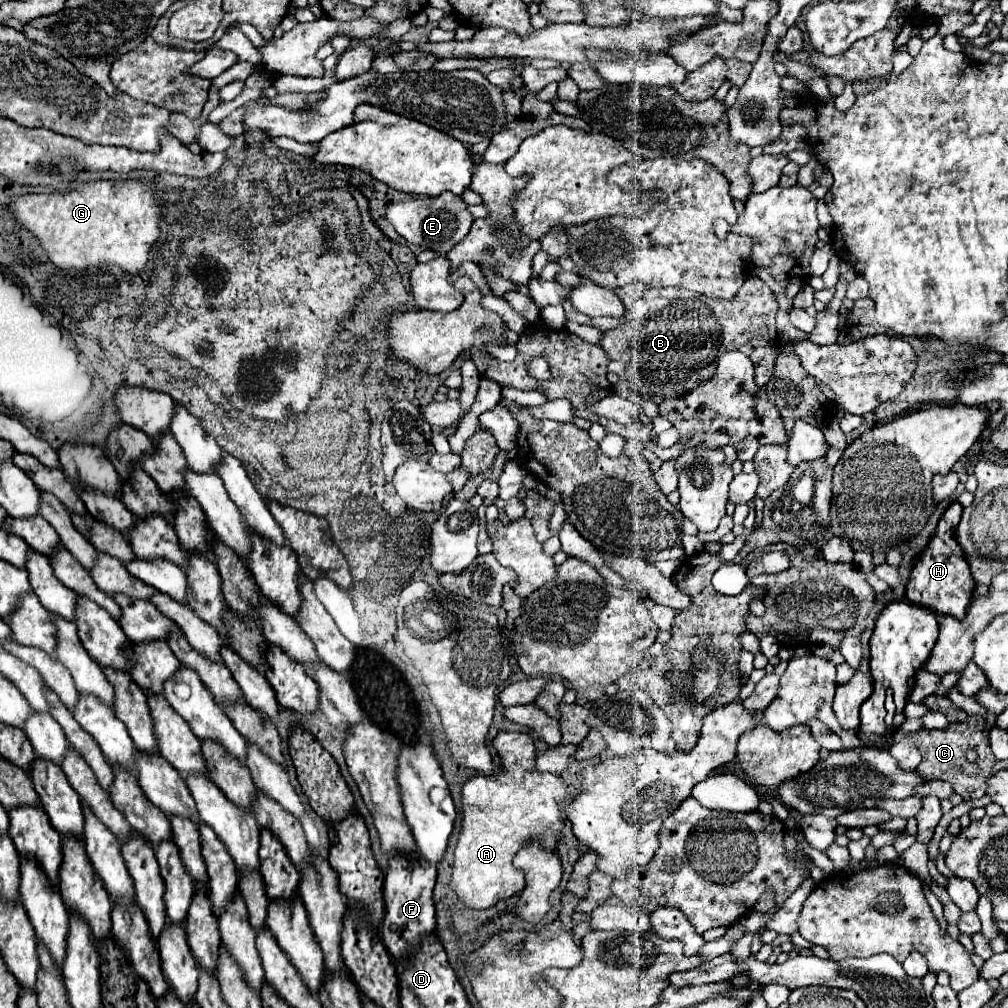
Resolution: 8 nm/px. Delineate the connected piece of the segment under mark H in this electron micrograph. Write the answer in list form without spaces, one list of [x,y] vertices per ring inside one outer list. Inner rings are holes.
[[[955,501],[951,503],[945,513],[941,515],[929,545],[917,555],[913,557],[913,569],[907,581],[907,591],[905,597],[921,607],[927,607],[935,613],[943,613],[943,615],[955,615],[957,619],[963,619],[967,613],[967,607],[971,603],[971,595],[975,589],[975,581],[971,577],[969,565],[965,561],[965,555],[955,539],[955,529],[959,523],[963,507]]]

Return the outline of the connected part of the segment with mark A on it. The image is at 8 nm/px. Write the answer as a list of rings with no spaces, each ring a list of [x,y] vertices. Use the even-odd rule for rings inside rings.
[[[499,733],[495,739],[493,739],[493,747],[497,749],[497,755],[501,759],[501,773],[499,775],[493,775],[493,777],[471,777],[463,789],[461,789],[461,801],[463,801],[463,821],[461,821],[461,833],[459,833],[459,841],[457,841],[457,847],[455,847],[455,861],[453,861],[453,875],[451,875],[451,883],[449,887],[455,891],[455,895],[459,897],[459,901],[469,907],[469,909],[487,909],[487,907],[493,907],[497,901],[503,901],[503,899],[509,899],[511,895],[515,895],[517,891],[523,889],[525,881],[523,881],[523,873],[519,873],[515,867],[513,867],[513,855],[523,847],[523,845],[529,845],[529,841],[541,841],[543,847],[547,849],[555,849],[555,845],[559,843],[559,837],[561,837],[561,805],[565,805],[565,817],[567,817],[567,805],[581,793],[581,783],[579,783],[579,789],[569,789],[563,779],[559,775],[551,775],[551,773],[537,773],[535,771],[535,745],[533,745],[533,739],[527,735],[527,733]]]

